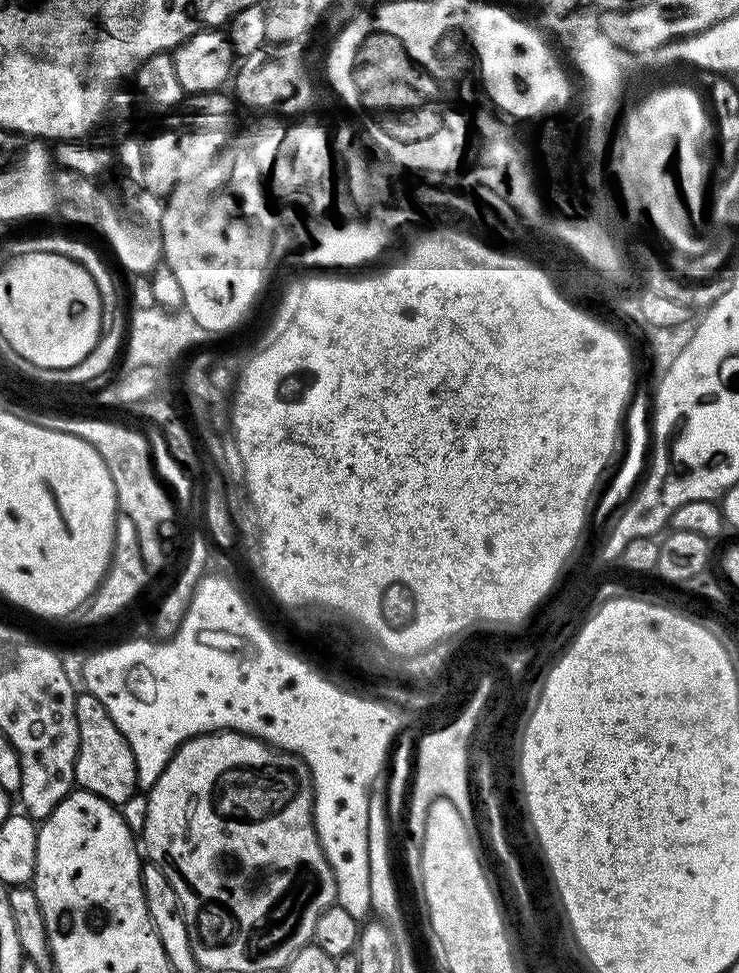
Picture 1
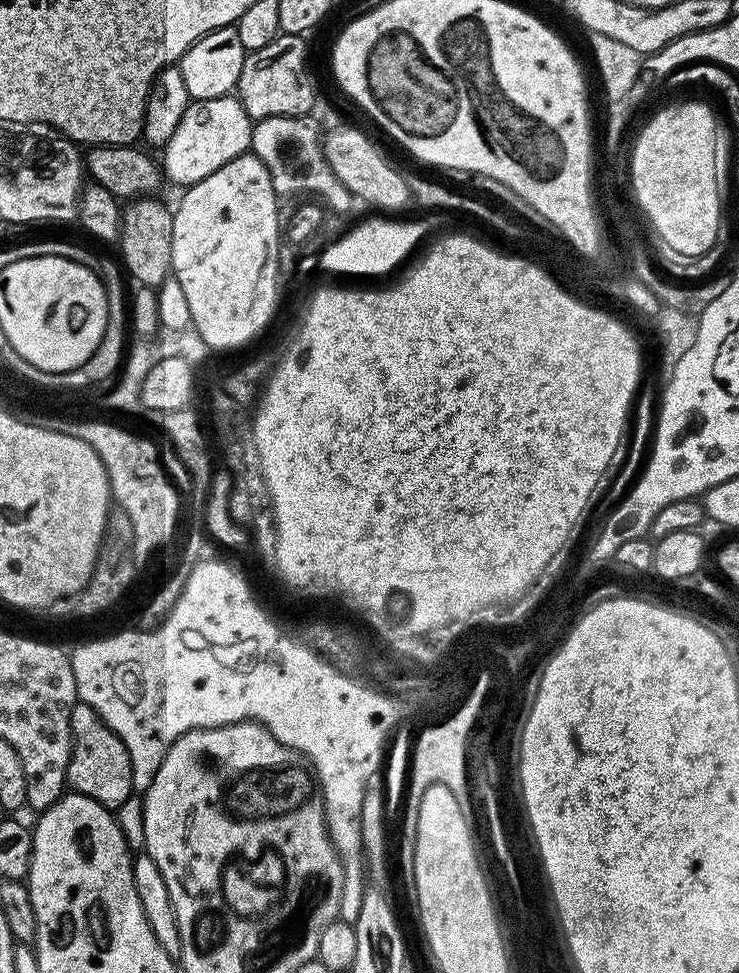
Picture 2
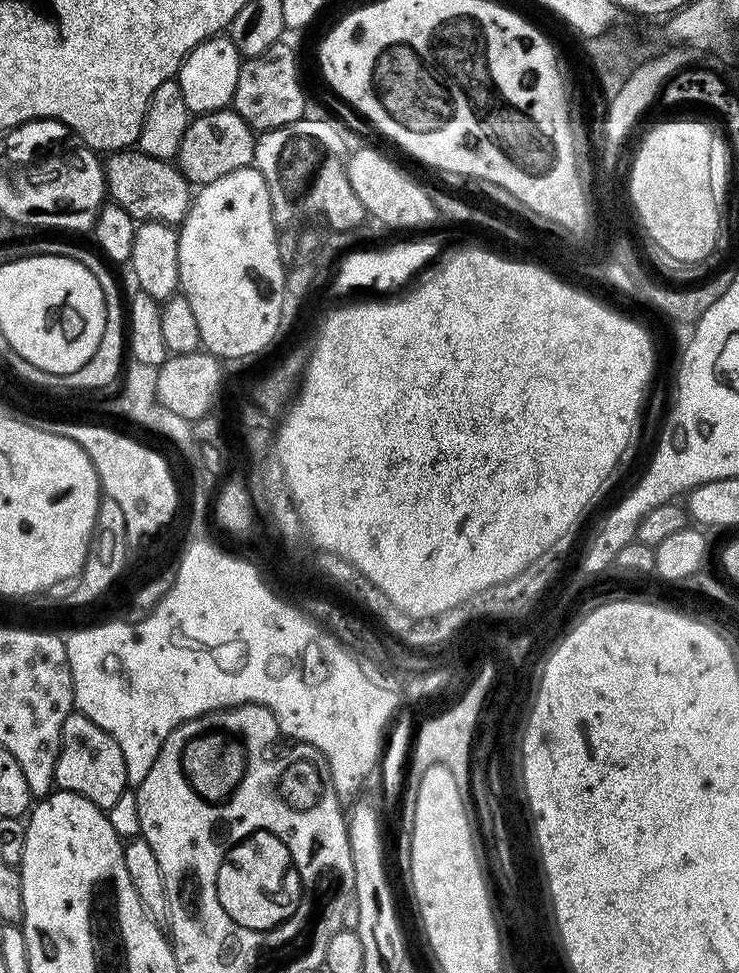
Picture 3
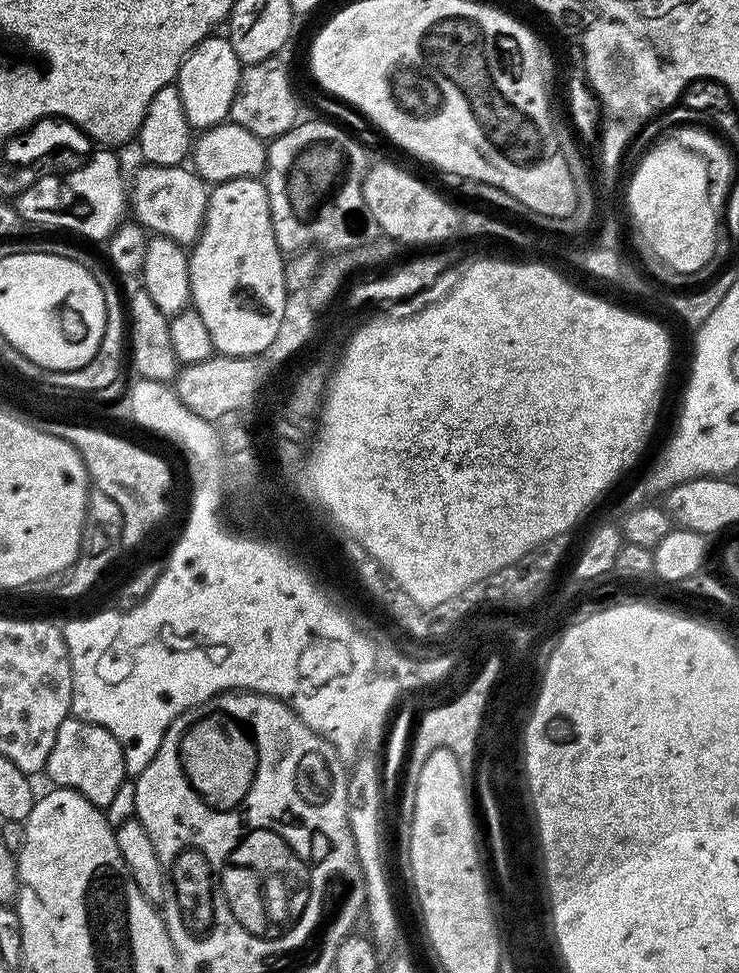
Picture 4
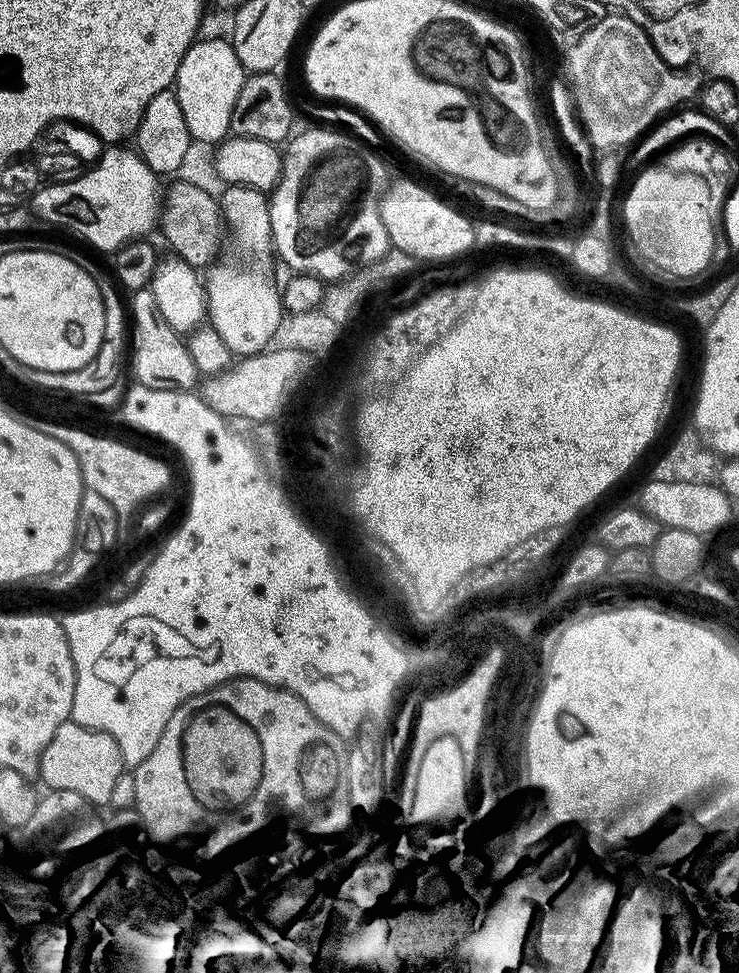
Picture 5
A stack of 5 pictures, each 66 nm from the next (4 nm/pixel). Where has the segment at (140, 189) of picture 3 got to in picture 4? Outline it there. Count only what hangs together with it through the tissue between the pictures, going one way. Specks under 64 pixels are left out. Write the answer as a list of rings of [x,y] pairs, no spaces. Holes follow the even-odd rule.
[[[145,163],[141,167],[130,176],[130,212],[135,222],[149,233],[170,238],[178,245],[196,244],[204,227],[209,185],[188,166]]]

